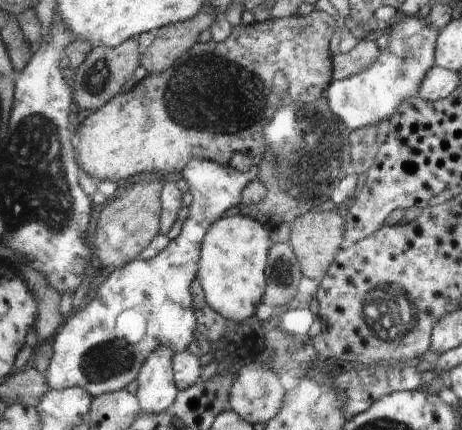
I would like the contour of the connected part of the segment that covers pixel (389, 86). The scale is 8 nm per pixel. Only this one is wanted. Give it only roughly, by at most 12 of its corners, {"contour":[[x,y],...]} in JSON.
{"contour":[[415,16],[388,28],[373,65],[332,81],[354,131],[390,119],[434,67],[439,31]]}

